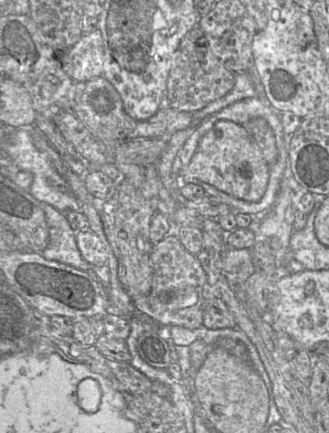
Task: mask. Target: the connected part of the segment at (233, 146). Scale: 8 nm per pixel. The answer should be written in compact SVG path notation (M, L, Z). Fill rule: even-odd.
M219 120L201 138L186 173L236 198L257 202L267 189L270 165L243 125L229 120Z

